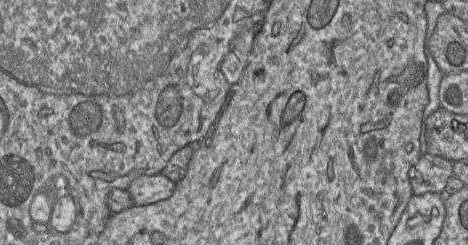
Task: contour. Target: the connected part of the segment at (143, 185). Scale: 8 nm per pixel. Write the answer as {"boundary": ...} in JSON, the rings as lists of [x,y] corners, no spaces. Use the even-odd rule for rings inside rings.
{"boundary":[[[162,173],[143,175],[134,179],[127,191],[137,206],[153,204],[170,197],[176,183]]]}

